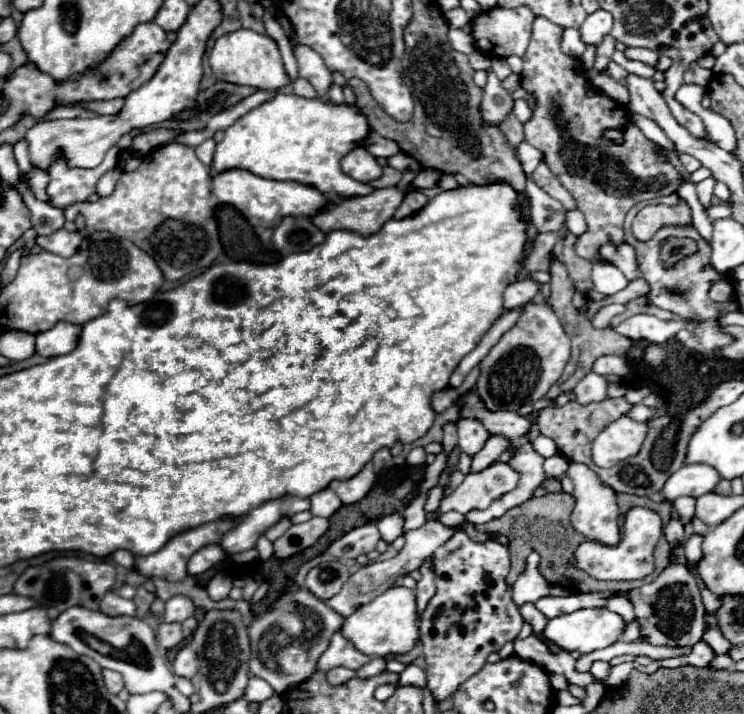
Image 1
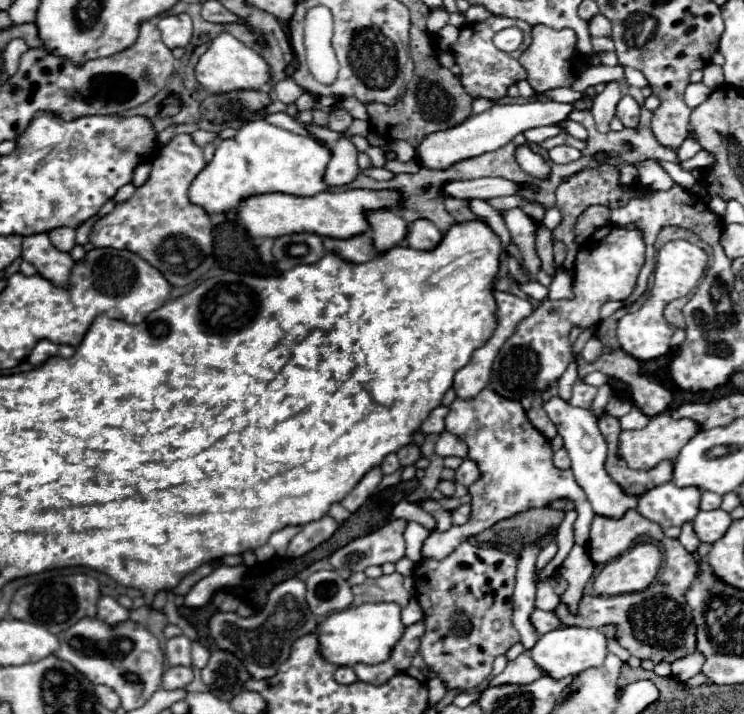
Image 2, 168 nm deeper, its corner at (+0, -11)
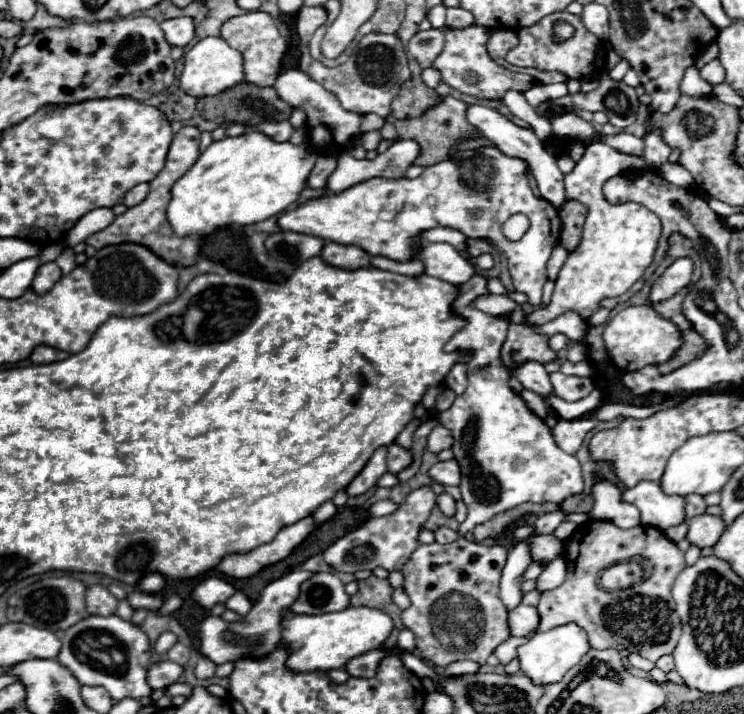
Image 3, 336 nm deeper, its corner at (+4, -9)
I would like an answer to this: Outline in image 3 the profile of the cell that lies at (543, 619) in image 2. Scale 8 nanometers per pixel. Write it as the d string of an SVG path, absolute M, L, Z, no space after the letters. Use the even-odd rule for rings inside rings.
M520 603L516 609L508 611L508 627L512 635L528 637L538 627L538 623L540 623L540 617L534 607Z

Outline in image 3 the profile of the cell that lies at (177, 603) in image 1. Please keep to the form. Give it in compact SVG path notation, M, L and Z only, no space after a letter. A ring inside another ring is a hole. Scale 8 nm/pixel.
M166 631L166 633L162 633L162 635L158 637L158 641L156 641L154 649L156 649L156 653L158 653L158 655L166 655L166 651L168 651L174 643L176 643L176 635L174 635L174 633L170 633L170 631Z

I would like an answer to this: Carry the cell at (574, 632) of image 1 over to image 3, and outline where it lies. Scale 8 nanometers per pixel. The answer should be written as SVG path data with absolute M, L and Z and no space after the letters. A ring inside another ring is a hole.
M574 623L560 625L556 629L530 635L528 641L522 647L518 647L520 671L526 677L530 677L530 681L534 685L558 683L558 681L562 681L562 677L566 675L566 671L572 669L582 659L582 655L586 655L588 651L590 651L590 645L588 645L588 635L584 633L584 629L580 629Z

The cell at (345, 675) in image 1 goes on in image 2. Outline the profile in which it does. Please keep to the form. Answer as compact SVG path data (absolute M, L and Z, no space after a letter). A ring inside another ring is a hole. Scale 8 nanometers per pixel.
M338 667L336 673L334 673L334 679L336 679L338 683L342 683L342 685L352 685L352 683L358 681L352 667Z

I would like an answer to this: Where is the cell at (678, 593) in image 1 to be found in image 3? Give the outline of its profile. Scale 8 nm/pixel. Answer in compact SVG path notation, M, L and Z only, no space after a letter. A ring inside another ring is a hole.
M592 519L592 521L582 523L568 539L558 539L554 535L538 535L532 525L522 525L522 527L514 529L512 545L518 545L522 541L528 543L532 563L540 563L542 567L546 567L556 557L562 557L568 565L564 583L560 587L556 587L552 591L544 591L540 595L540 601L536 605L536 611L540 615L540 623L538 623L536 631L548 631L558 625L576 623L588 633L588 643L594 649L610 649L610 647L614 647L618 651L628 649L628 651L640 653L642 657L646 657L650 661L656 661L662 655L672 653L672 649L676 647L676 641L680 639L682 629L680 629L680 617L676 613L676 603L672 601L670 591L672 591L672 583L674 583L676 575L686 567L686 561L684 561L684 553L678 549L678 545L672 543L660 529L640 525L640 527L626 531L626 529L612 525L610 521ZM634 557L648 559L652 565L652 575L646 577L642 583L636 583L642 577L642 569L640 569L640 565L630 561ZM600 563L618 563L618 565L606 569L600 577L600 571L602 571Z

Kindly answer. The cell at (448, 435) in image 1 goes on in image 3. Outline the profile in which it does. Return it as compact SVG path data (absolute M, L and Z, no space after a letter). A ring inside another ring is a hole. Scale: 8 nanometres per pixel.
M448 493L438 495L438 507L440 507L440 511L442 511L446 517L454 517L456 503L454 503L454 499L452 499Z

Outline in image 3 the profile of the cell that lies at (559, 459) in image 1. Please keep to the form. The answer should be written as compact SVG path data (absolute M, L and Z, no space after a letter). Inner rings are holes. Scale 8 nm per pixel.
M560 419L554 429L552 429L552 435L554 435L554 441L556 445L566 451L566 453L576 453L586 437L588 431L592 431L594 427L598 425L596 419L574 419L574 421L564 421Z

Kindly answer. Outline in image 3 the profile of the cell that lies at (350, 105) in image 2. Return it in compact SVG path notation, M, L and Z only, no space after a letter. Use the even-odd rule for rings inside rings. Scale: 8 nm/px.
M362 115L362 133L368 133L368 131L374 131L374 129L382 129L384 125L384 119L382 117L376 117L376 115Z

